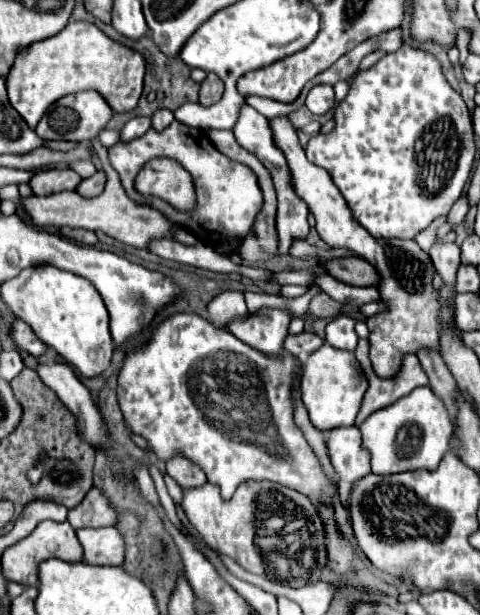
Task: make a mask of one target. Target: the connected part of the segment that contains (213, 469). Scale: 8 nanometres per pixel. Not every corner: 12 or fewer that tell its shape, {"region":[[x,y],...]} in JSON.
{"region":[[195,313],[123,361],[125,423],[229,499],[333,487],[293,421],[299,359]]}

